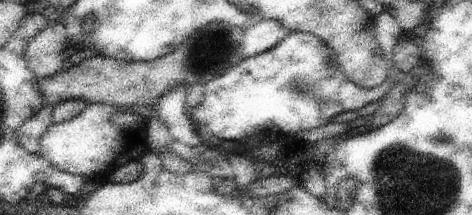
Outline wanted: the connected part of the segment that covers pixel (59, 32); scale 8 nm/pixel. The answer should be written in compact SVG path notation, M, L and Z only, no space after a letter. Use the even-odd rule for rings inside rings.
M63 20L50 22L42 32L30 40L25 59L38 78L52 78L64 70L64 50L69 46L69 36Z

